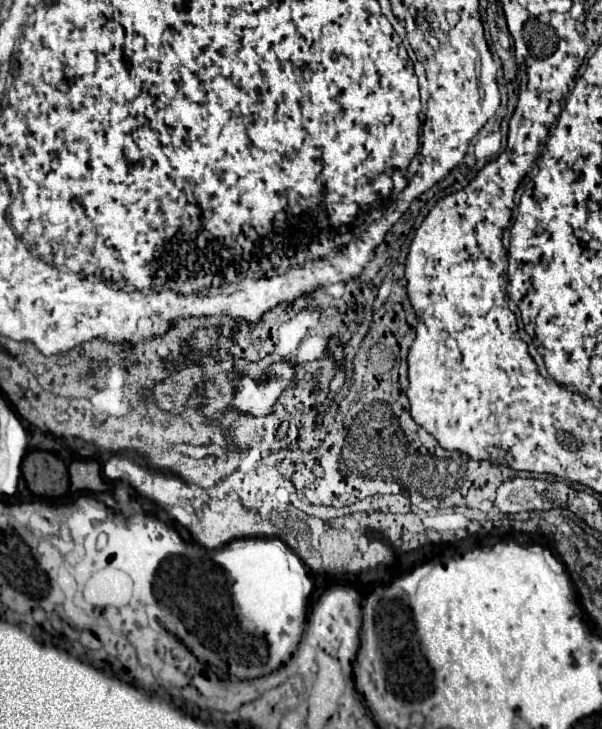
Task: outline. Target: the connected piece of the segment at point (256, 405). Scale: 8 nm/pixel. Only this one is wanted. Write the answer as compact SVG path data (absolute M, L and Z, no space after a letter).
M275 361L267 367L261 379L251 379L239 371L233 371L233 399L229 407L239 415L265 417L275 413L275 403L283 391L295 383L295 369L299 361Z

